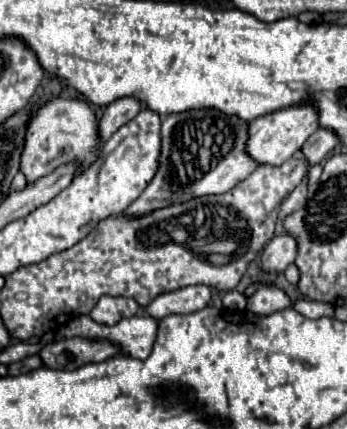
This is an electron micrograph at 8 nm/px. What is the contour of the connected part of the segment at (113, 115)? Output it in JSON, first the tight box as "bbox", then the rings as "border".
{"bbox":[99,96,143,142],"border":[[[127,96],[127,98],[119,98],[115,102],[111,102],[99,122],[99,134],[101,134],[101,140],[105,142],[117,128],[121,128],[123,124],[127,124],[133,116],[137,116],[137,112],[143,108],[143,104],[133,98],[133,96]]]}

